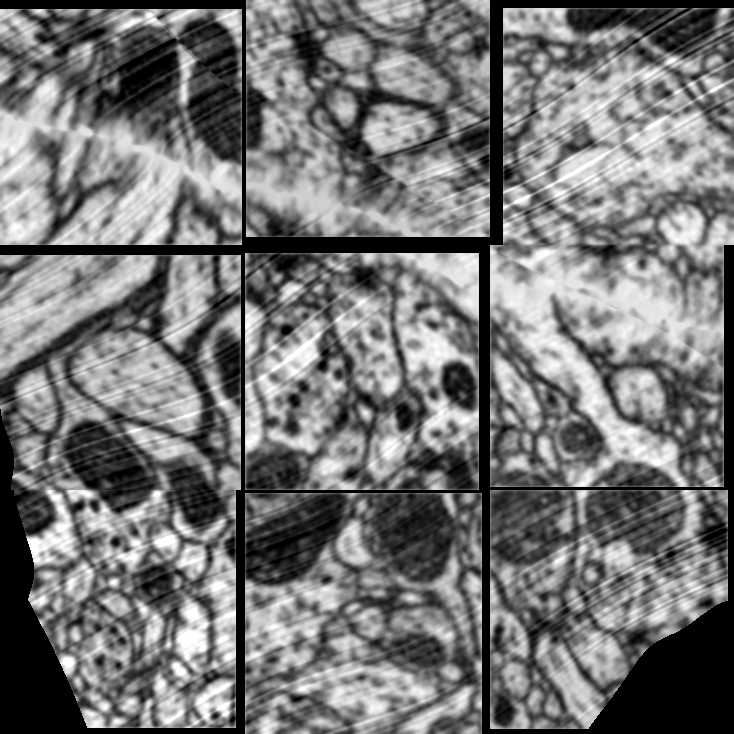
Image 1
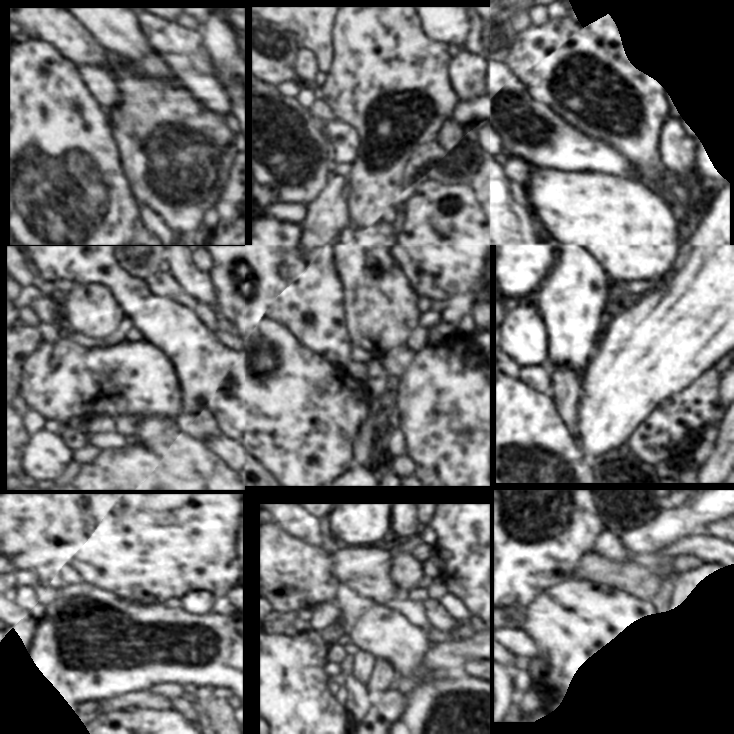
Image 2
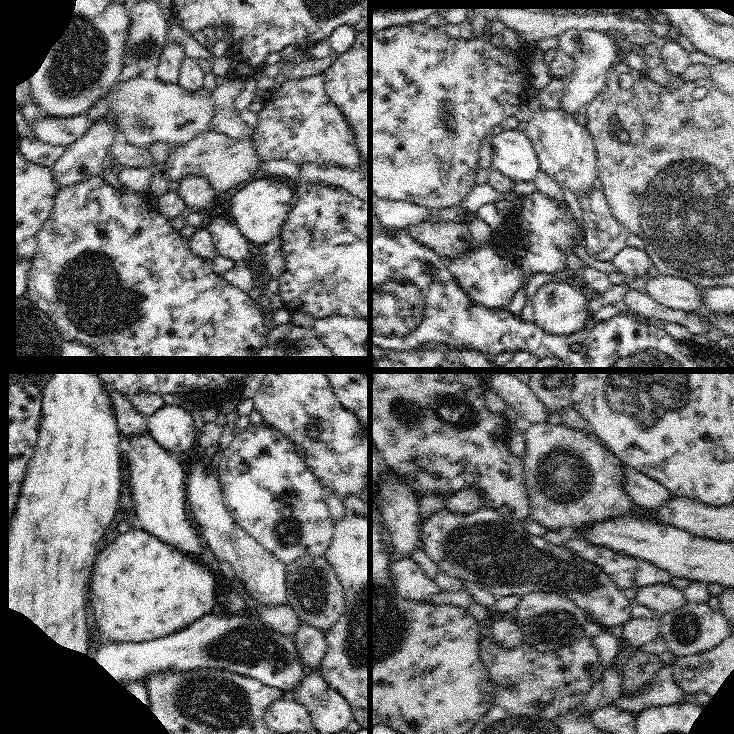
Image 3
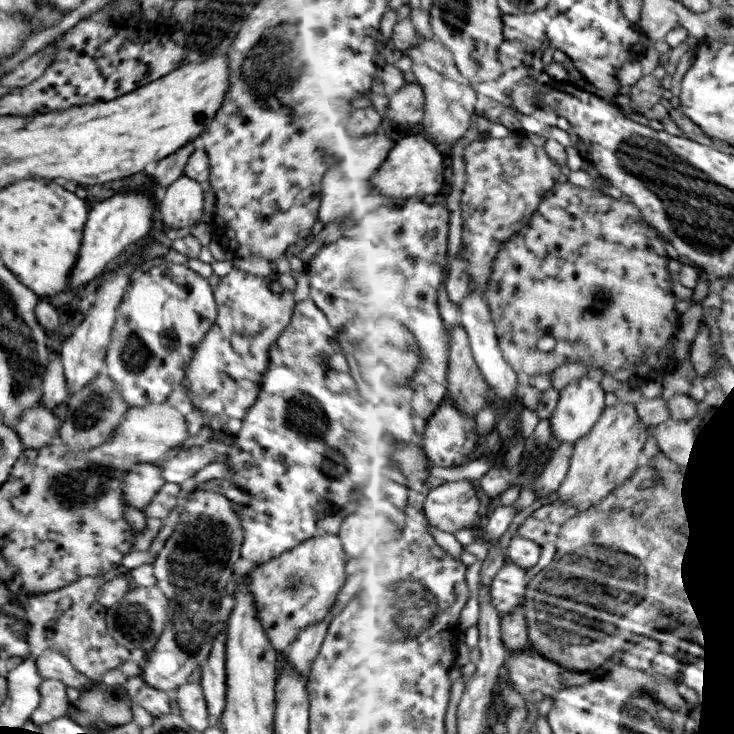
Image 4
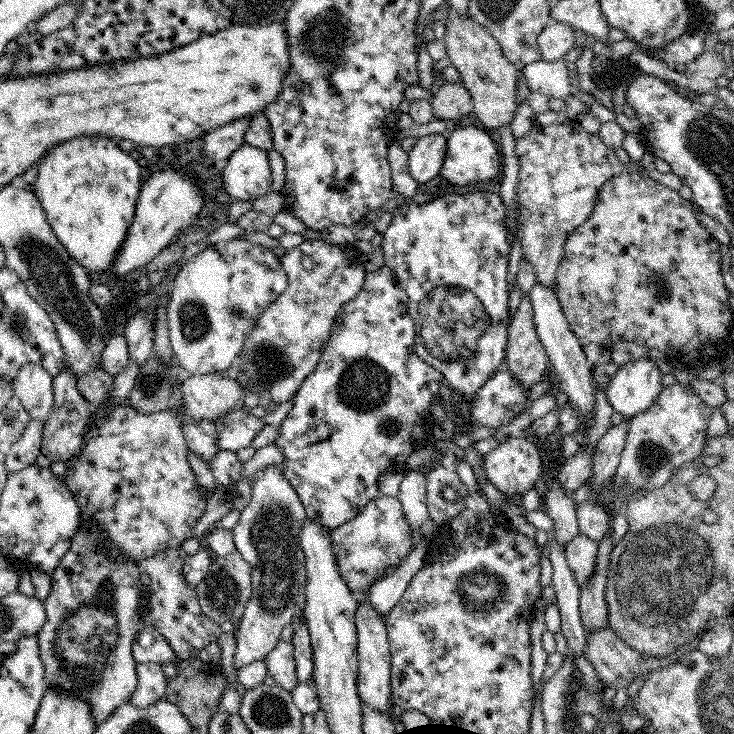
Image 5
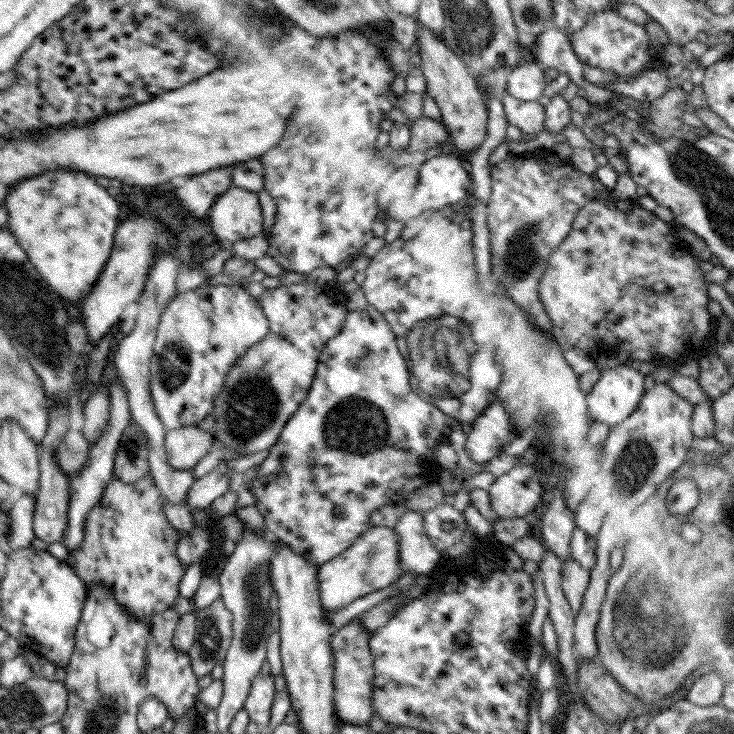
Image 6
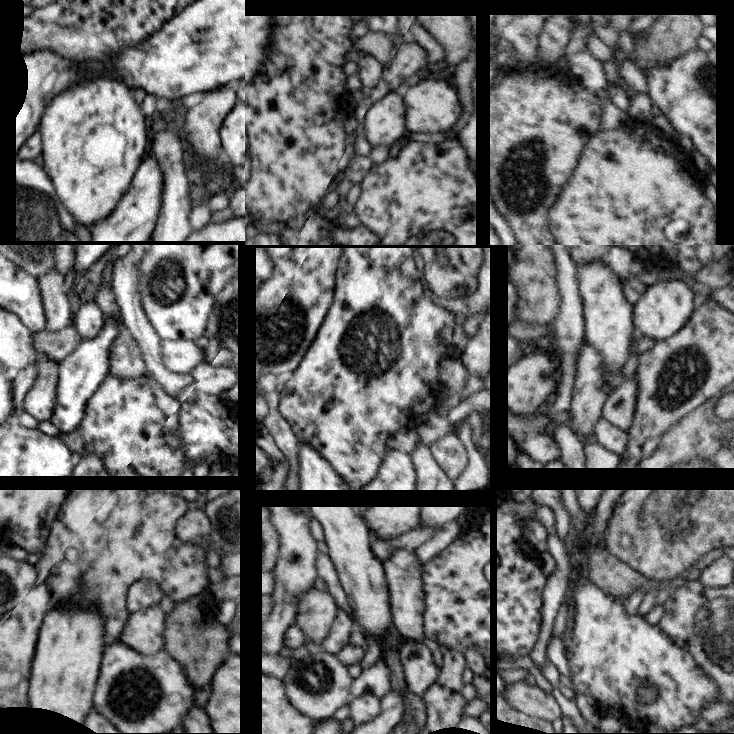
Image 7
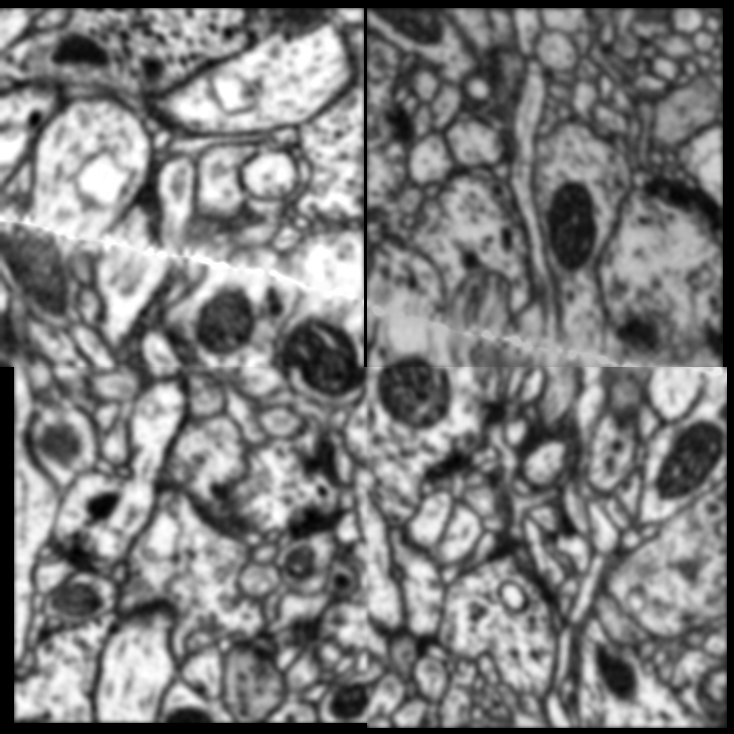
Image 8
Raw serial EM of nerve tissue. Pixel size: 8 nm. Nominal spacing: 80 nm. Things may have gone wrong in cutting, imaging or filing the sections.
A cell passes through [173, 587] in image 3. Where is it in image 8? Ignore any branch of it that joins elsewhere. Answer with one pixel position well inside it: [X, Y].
[64, 144]

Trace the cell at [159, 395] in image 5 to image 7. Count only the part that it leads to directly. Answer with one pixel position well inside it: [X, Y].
[128, 363]

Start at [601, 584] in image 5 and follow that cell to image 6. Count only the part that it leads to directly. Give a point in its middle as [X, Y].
[641, 453]

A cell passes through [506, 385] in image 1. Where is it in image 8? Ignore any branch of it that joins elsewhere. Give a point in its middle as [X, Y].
[465, 528]

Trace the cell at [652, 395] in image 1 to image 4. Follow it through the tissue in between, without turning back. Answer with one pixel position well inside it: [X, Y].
[451, 509]

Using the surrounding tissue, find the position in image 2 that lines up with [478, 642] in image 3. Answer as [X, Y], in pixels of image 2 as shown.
[331, 69]

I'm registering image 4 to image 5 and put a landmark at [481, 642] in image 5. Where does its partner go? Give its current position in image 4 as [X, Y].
[393, 658]

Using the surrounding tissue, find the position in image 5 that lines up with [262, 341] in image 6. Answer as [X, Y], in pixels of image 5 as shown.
[276, 298]

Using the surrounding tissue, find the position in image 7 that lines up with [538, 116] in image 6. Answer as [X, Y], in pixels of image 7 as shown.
[536, 27]

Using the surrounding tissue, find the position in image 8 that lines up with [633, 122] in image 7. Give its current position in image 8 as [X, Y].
[661, 180]

